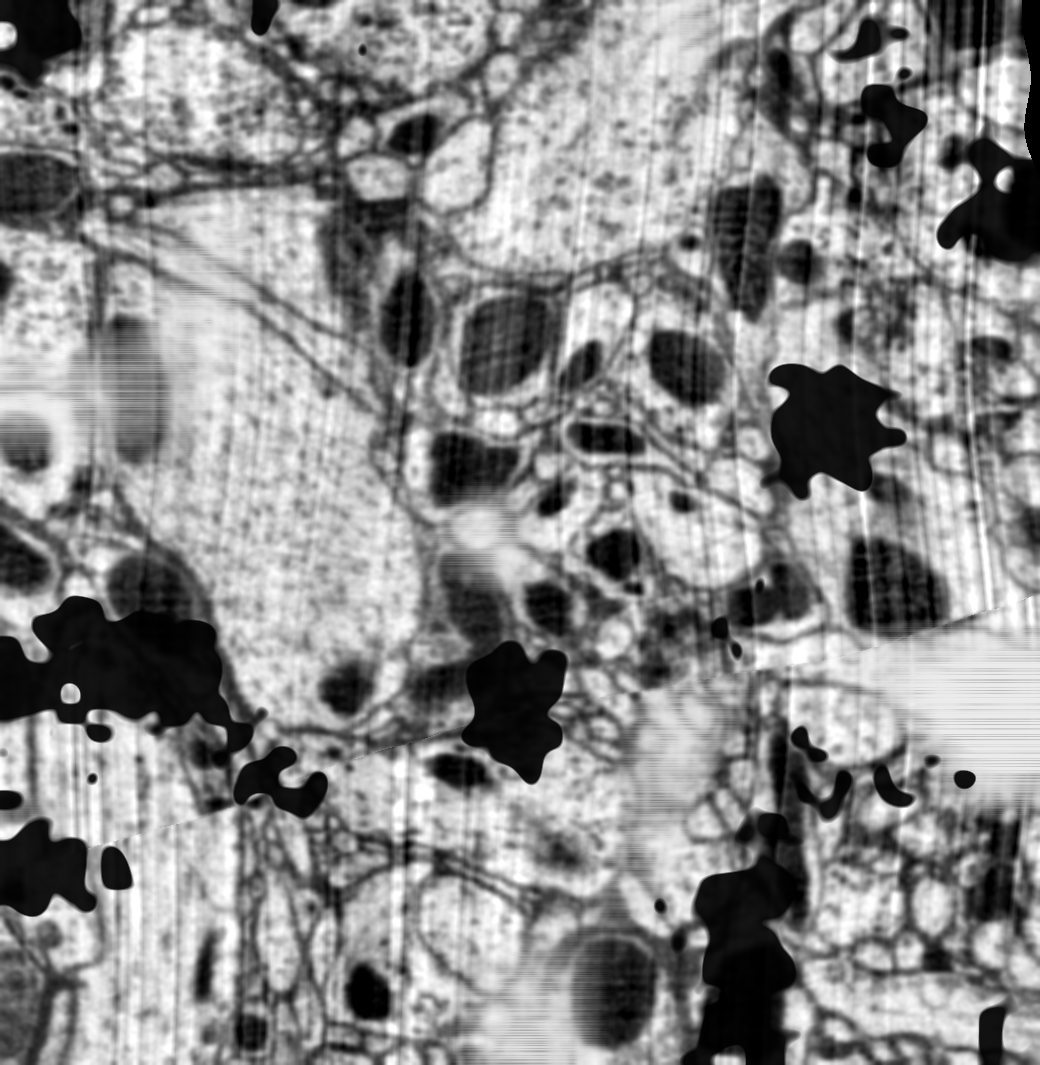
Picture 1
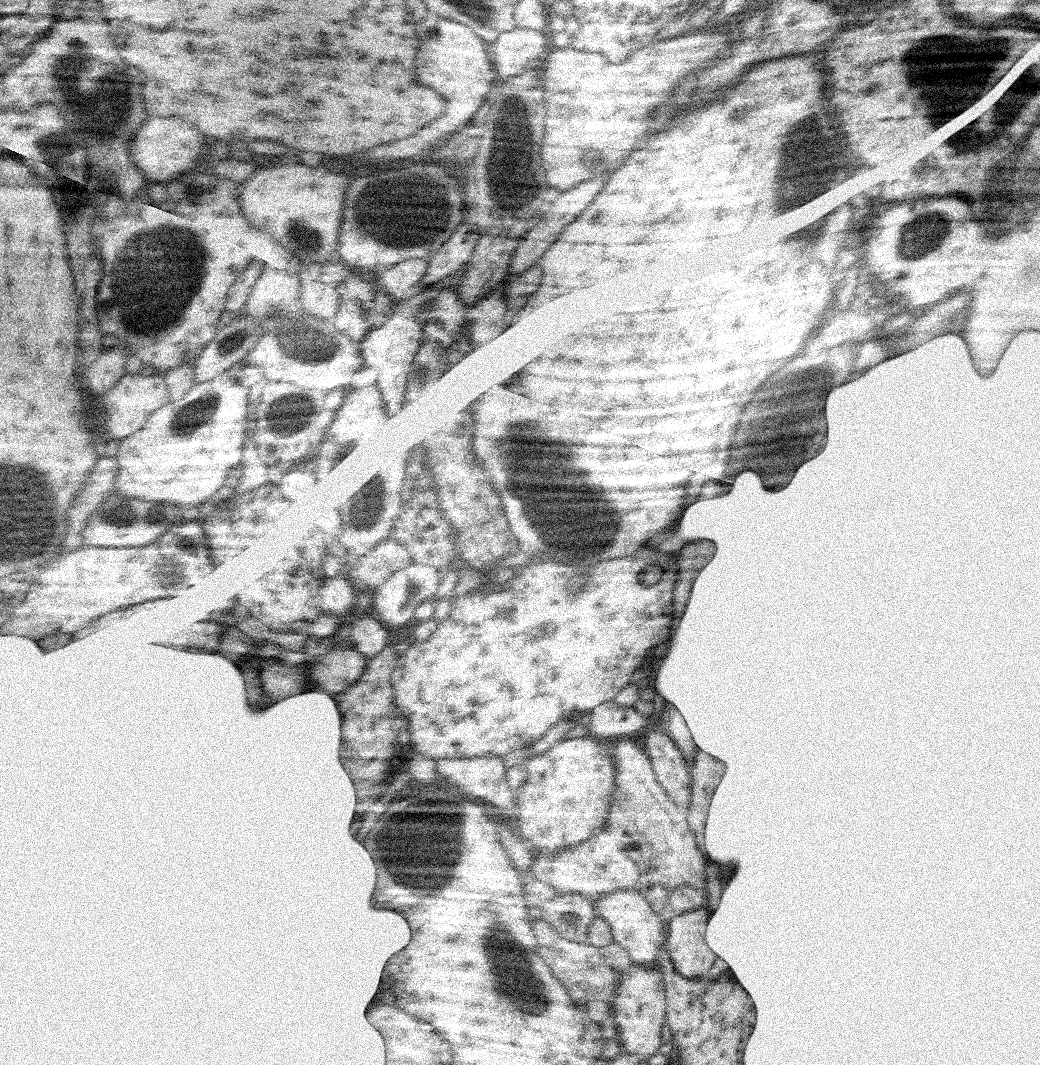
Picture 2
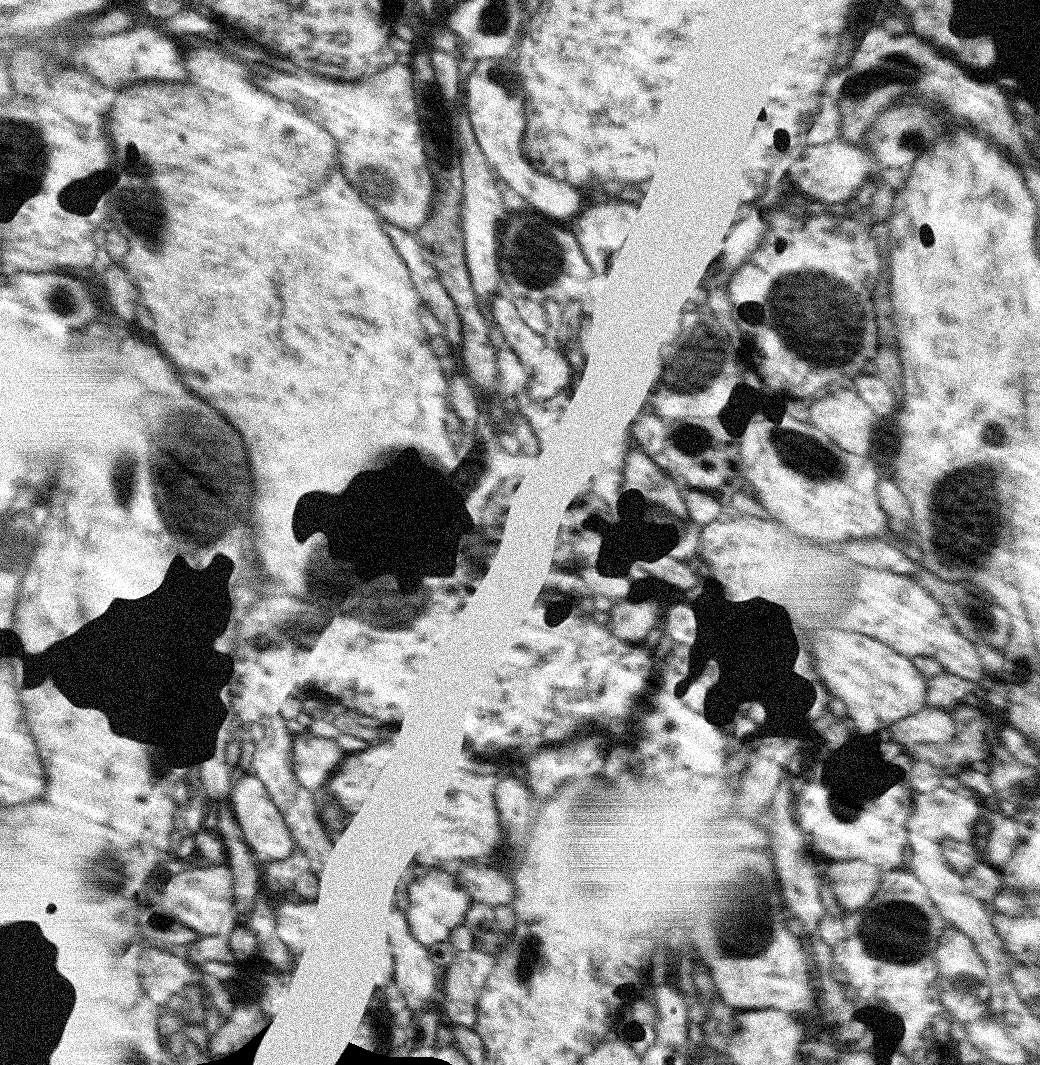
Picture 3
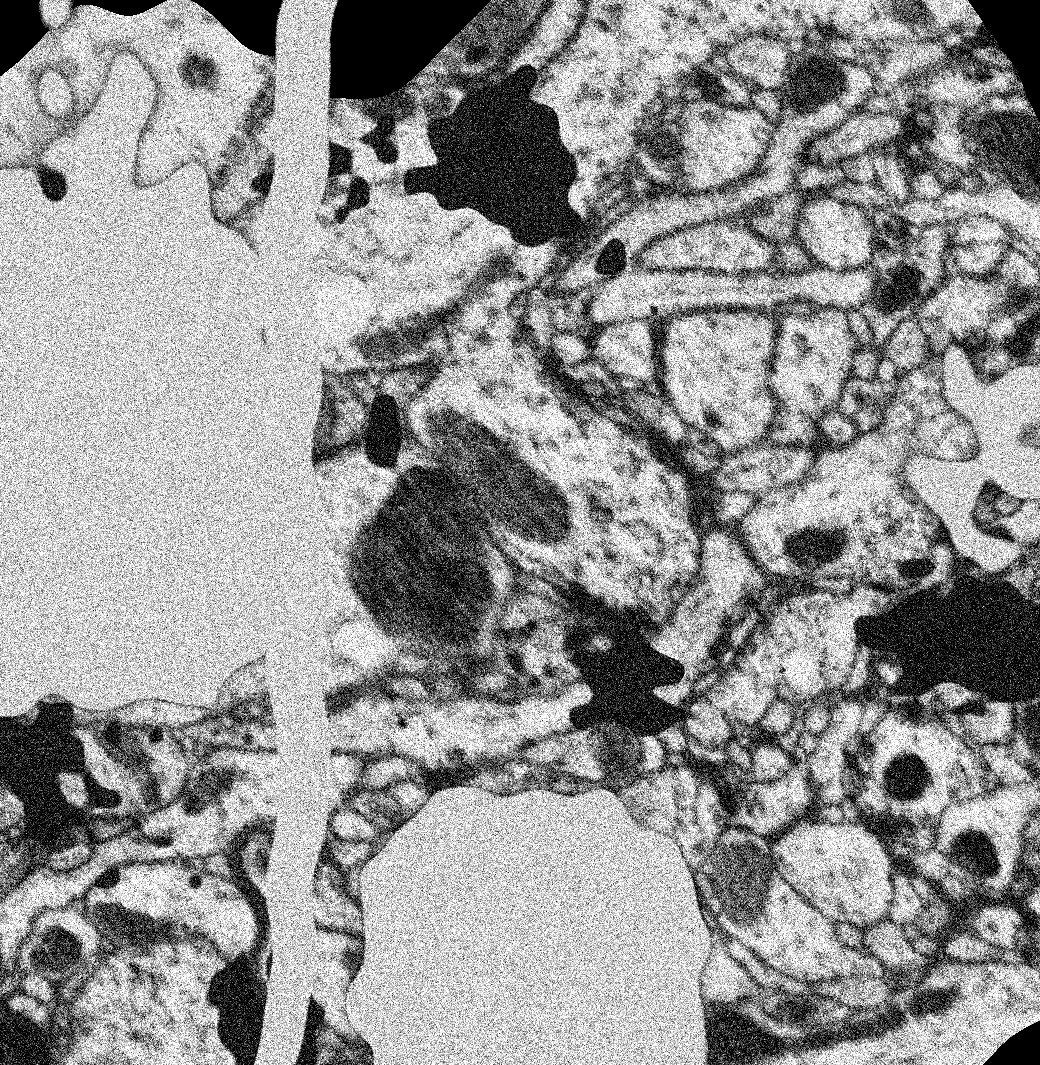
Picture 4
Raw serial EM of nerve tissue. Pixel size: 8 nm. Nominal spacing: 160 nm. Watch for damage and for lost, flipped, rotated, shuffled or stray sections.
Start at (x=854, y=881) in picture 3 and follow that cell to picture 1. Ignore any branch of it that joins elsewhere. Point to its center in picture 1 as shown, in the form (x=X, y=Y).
(x=873, y=956)

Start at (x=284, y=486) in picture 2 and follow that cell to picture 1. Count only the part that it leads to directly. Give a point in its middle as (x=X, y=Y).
(x=613, y=636)

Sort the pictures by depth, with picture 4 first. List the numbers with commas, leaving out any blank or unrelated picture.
4, 3, 2, 1

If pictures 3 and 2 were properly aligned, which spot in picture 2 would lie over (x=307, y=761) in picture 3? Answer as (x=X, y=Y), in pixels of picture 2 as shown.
(x=658, y=752)

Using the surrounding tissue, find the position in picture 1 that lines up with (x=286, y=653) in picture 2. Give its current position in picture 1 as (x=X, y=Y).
(x=738, y=741)

